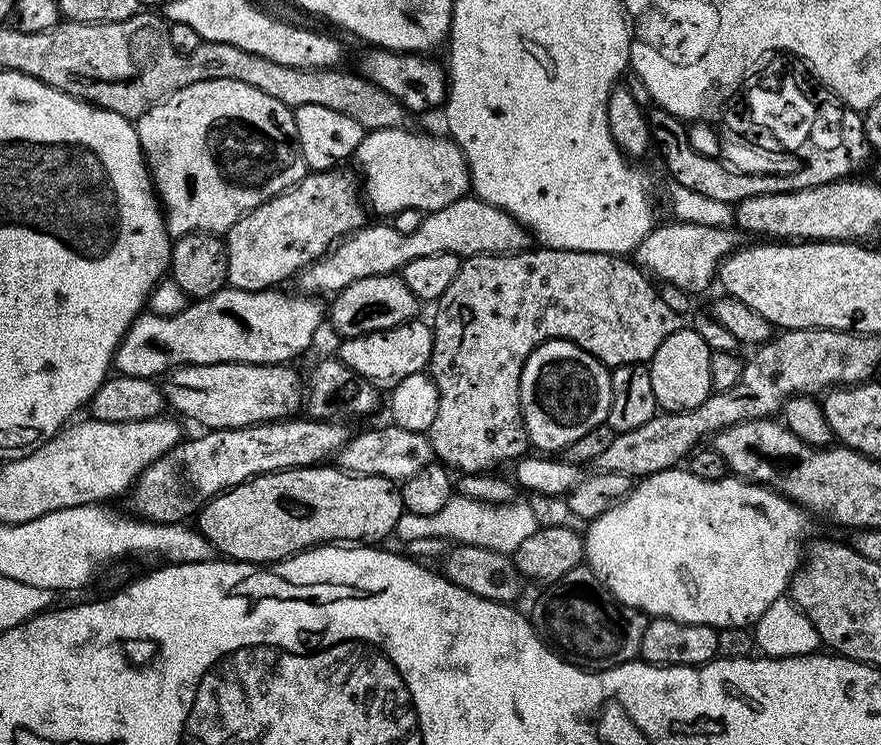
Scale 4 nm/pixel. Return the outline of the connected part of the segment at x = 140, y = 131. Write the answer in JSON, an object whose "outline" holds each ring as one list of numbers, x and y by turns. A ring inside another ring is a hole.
{"outline":[[207,80,206,82,194,82,177,92,171,92,165,100,155,104,153,108,147,108,135,121,136,133,140,150,144,154,144,162,148,165,152,183,155,187,157,197,162,205,164,213,164,225,168,228,168,235,179,238,192,233,196,234,224,234,234,226,250,210,254,210,260,204,264,204,270,197,281,191,280,163,284,160,284,143,289,143,289,129,294,124,293,109,287,108,282,102,270,98,270,94,262,94,262,90,254,90,254,86,246,86,246,82,234,82,233,80]]}

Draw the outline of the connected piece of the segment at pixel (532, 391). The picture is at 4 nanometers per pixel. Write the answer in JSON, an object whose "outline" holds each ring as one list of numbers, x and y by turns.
{"outline":[[547,340,540,344,526,358,520,375,520,413,524,419,524,429,528,435,529,445,540,454,560,454,563,448,576,444,587,432,603,425,610,410,611,371,595,360,586,350,582,350,569,340]]}

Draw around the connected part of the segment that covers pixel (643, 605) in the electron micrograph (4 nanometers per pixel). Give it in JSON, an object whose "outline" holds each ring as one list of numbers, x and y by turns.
{"outline":[[677,466,643,477,623,500,616,501,609,508,599,512,594,519,587,521,585,528,588,529,583,529,582,532,584,560,587,567,596,573,596,577,612,591,612,595,617,600,626,606,636,608,649,617,665,616,671,620,686,622,687,624,708,624,717,630,730,627,743,628,755,622,774,601,781,599,789,591,792,575,802,563,800,539,803,538,804,531,808,528,808,519,810,519,809,513,800,505,792,503,785,496,763,484,753,484,751,480,739,478,706,482,694,473]]}

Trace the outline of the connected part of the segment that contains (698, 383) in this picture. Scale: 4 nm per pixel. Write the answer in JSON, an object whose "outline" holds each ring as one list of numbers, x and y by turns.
{"outline":[[681,326,674,334,670,334,670,338,666,338,666,342,662,342,662,346,658,346,658,350,653,354,648,364,648,369,650,370,650,383,654,386,654,398,663,411,685,412,686,410,694,410,698,406,702,406,702,402,706,402,706,398,712,395,712,383,710,382,712,353,713,348,702,340,702,336,692,326]]}

